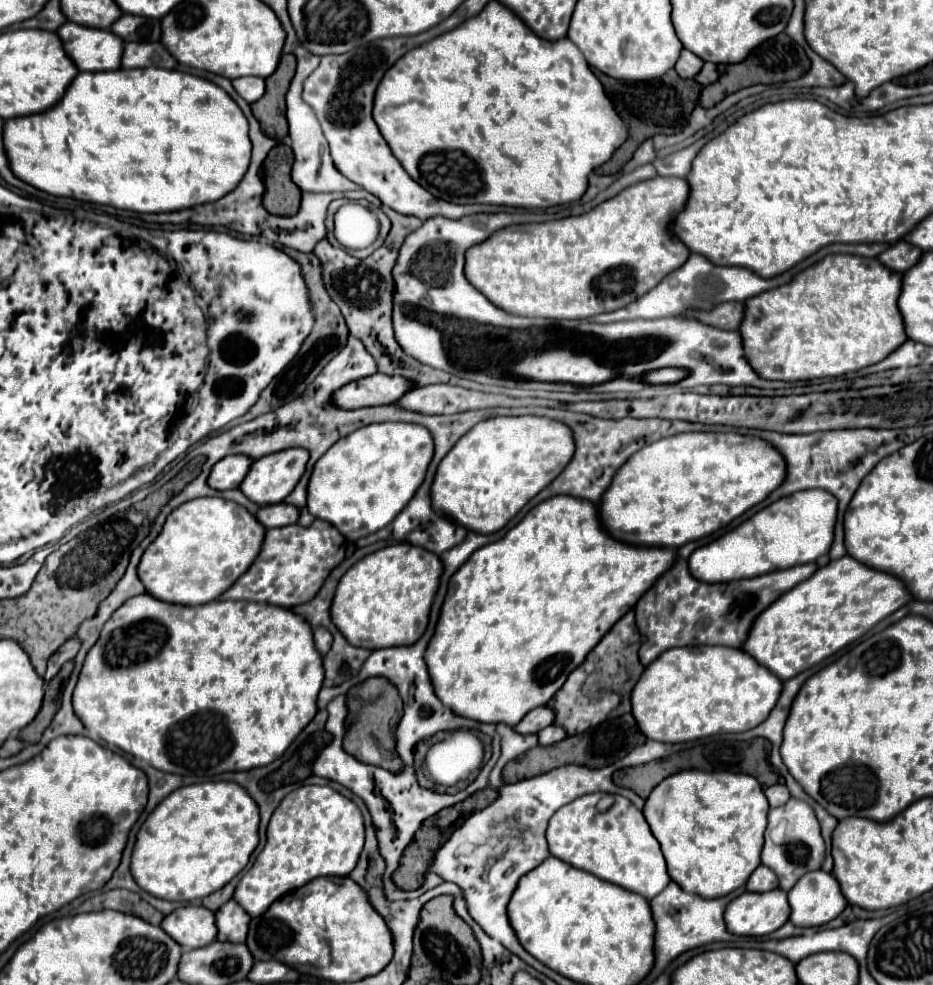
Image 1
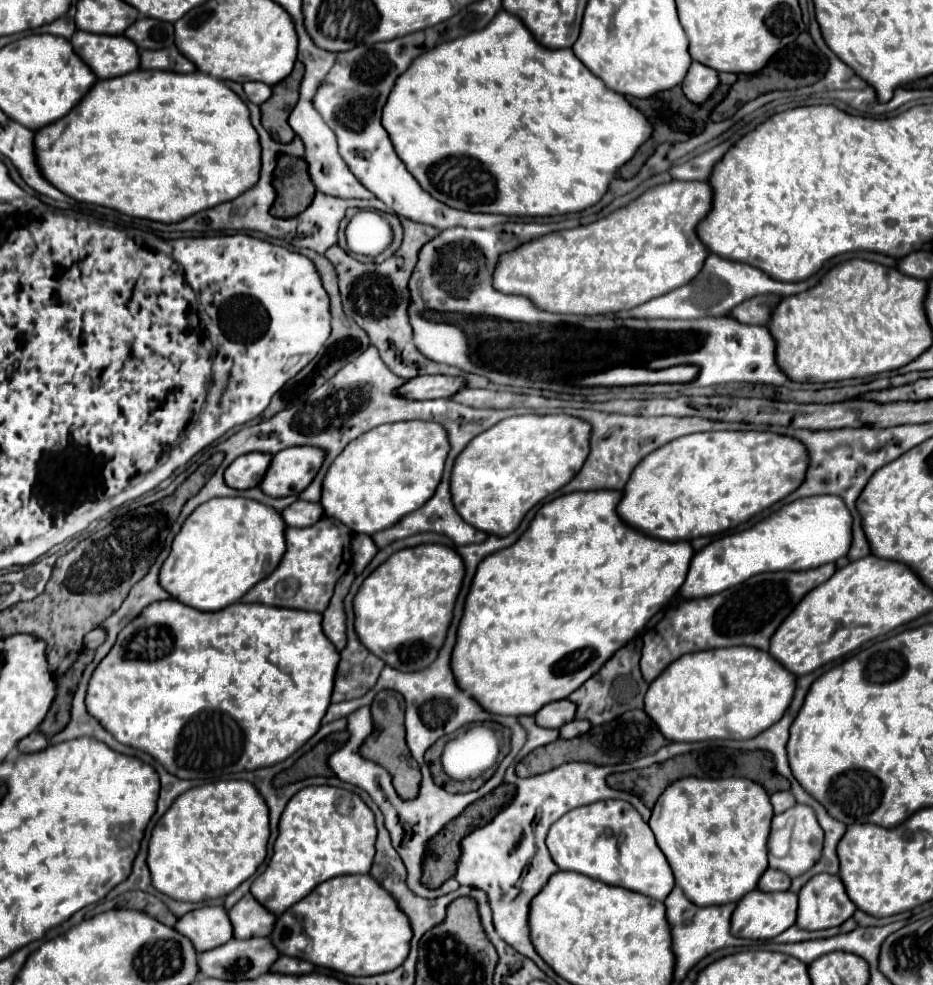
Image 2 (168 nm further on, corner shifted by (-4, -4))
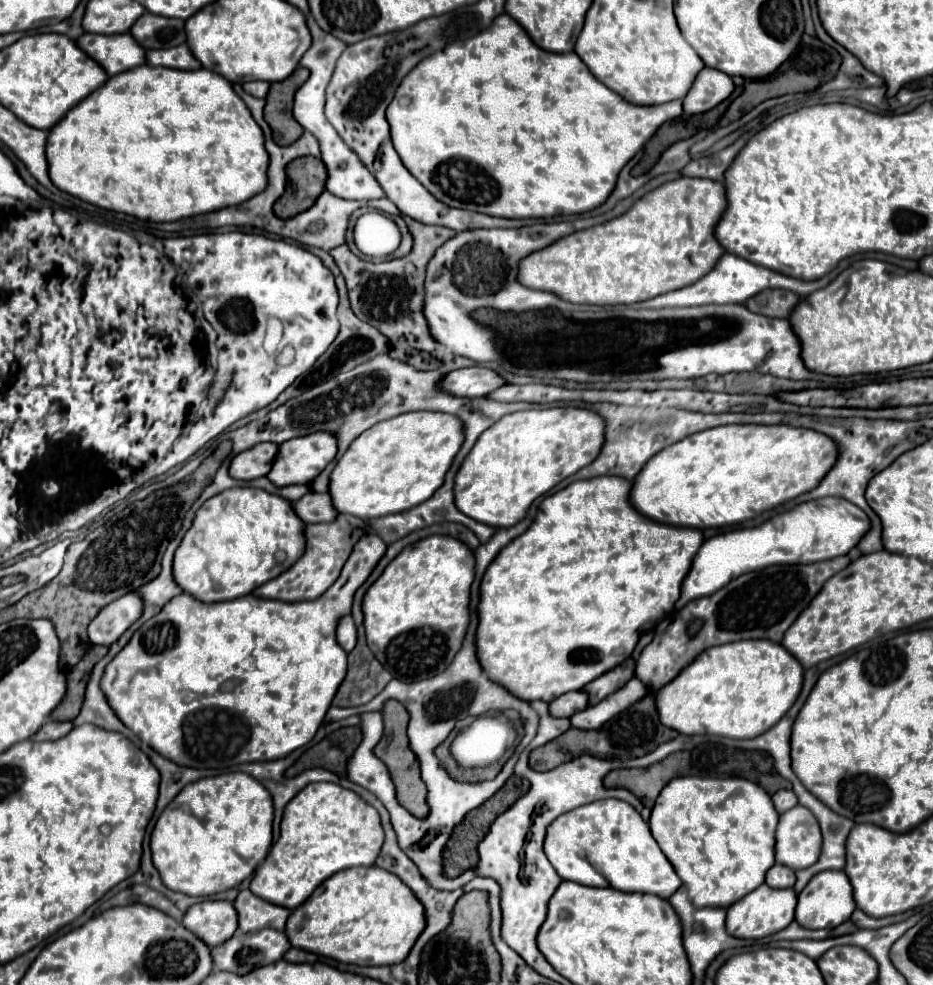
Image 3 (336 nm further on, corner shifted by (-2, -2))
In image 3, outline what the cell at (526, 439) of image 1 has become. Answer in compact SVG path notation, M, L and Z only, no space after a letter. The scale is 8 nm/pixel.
M586 408L524 410L498 420L482 432L454 478L454 498L460 512L492 528L518 524L530 504L598 456L602 448L602 418Z

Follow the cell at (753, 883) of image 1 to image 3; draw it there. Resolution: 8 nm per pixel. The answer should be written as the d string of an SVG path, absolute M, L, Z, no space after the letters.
M774 864L766 872L766 884L770 888L790 888L790 886L794 886L794 882L796 882L796 876L794 876L794 870L792 868Z

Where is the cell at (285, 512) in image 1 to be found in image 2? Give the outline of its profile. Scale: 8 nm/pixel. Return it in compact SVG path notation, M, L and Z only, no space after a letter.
M296 500L294 504L290 504L284 512L282 518L288 526L298 526L298 528L306 528L316 524L322 518L324 510L318 502L306 502L306 500Z

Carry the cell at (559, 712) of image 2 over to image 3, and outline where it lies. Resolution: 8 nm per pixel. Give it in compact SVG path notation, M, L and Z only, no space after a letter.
M578 690L578 692L562 694L554 702L550 702L548 710L550 710L550 716L554 716L554 718L570 718L576 712L584 710L586 706L588 706L588 696L586 696L586 692Z

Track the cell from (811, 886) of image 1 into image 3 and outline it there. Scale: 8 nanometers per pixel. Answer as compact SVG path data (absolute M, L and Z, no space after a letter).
M824 870L824 872L818 872L806 884L802 894L798 894L796 922L808 930L836 928L838 924L846 922L854 910L856 910L856 904L852 898L852 886L850 886L850 880L844 874L844 870Z

